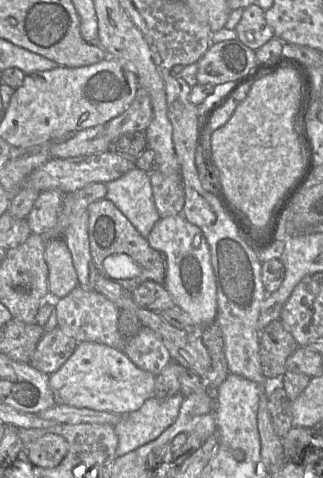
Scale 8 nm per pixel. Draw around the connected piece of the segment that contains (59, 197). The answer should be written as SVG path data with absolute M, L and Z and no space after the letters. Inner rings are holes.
M57 190L41 192L27 217L32 233L47 236L55 227L65 194Z

